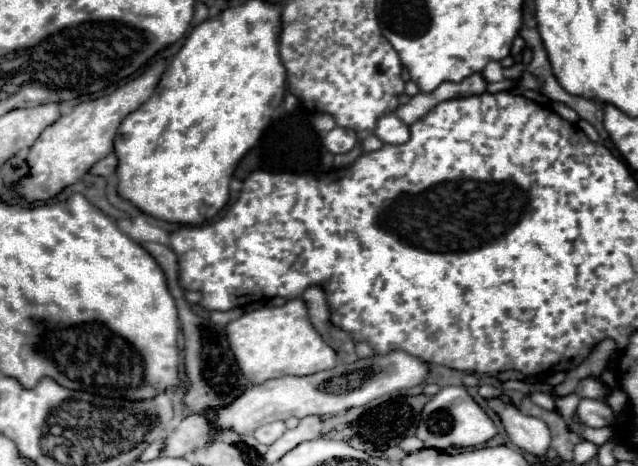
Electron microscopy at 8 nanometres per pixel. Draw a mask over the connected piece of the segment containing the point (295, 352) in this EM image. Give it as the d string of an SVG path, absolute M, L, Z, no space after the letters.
M290 300L284 306L264 306L246 312L226 326L226 338L230 342L230 350L234 350L238 368L252 384L262 384L284 374L308 376L330 370L338 364L334 350L310 326L310 320L306 318L306 304L302 300Z

